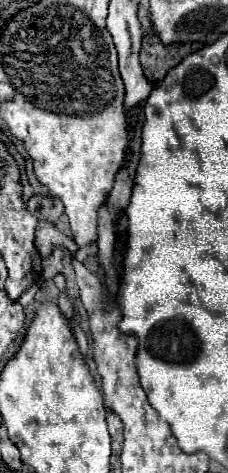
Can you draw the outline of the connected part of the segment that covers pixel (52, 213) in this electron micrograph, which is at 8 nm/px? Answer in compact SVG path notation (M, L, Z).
M34 195L28 201L28 211L38 219L38 221L48 221L52 225L58 223L60 215L64 213L62 201L58 201L56 197L50 195Z

